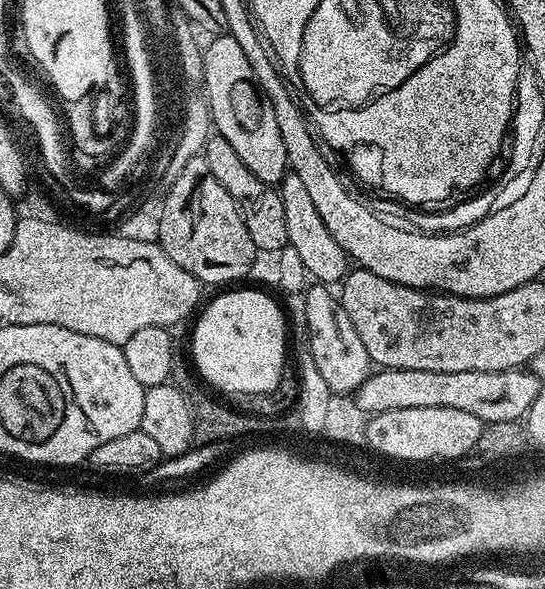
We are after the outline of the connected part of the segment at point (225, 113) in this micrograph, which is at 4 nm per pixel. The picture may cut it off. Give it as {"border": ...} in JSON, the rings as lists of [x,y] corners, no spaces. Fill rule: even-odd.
{"border":[[[219,34],[208,40],[211,41],[203,48],[204,78],[201,88],[208,104],[210,123],[215,123],[214,131],[223,136],[229,146],[233,146],[241,162],[245,162],[245,166],[249,166],[261,182],[278,185],[289,169],[285,141],[281,139],[273,102],[263,93],[263,87],[257,82],[253,66],[249,66],[249,58],[245,58],[237,38]]]}

